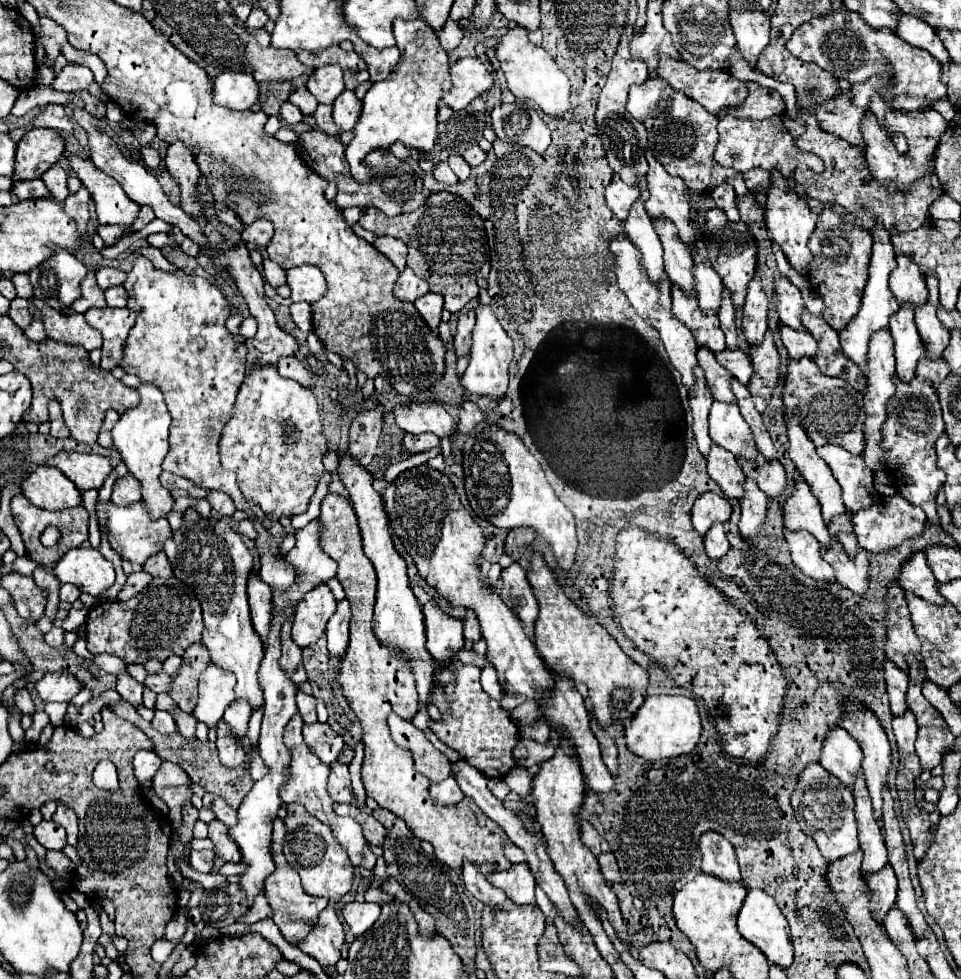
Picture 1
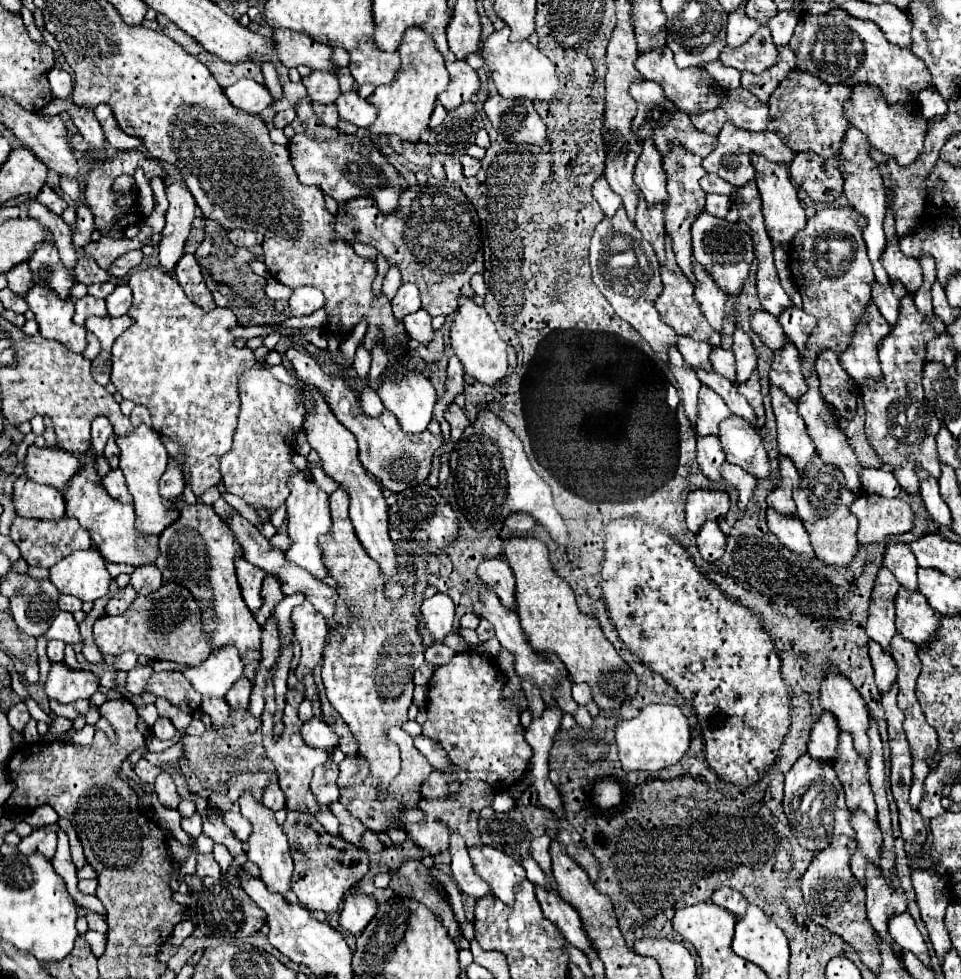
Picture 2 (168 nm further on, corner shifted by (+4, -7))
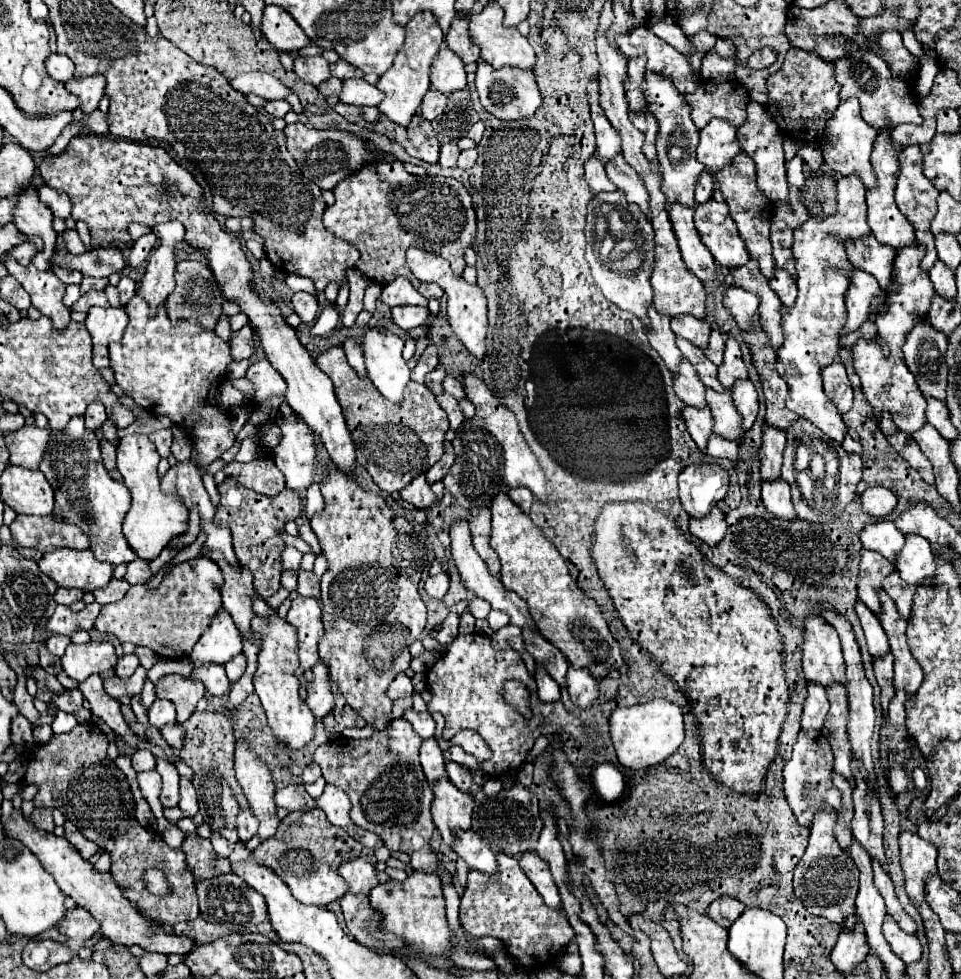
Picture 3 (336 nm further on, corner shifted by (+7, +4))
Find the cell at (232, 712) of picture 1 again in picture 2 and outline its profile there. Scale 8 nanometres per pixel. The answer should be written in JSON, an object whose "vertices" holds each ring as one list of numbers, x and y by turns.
{"vertices":[[240,678,236,680,236,684,232,684,232,688,228,690,228,696,226,696,226,702,230,704,230,708,248,708,248,702,250,702,250,682,248,678]]}

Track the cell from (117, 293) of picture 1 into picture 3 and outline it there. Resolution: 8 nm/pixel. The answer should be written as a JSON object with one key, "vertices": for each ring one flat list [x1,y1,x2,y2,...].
{"vertices":[[123,275,123,277,121,277,121,281,119,281,119,285,117,285,121,305,125,305,125,303,127,303,127,301,133,297,135,287,137,287,137,283,135,283,131,277,127,277,127,275]]}

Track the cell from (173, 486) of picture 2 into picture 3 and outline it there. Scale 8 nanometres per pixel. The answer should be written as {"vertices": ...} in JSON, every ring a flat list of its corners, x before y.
{"vertices":[[161,429,161,431,155,431,149,435,149,439,155,443,159,455,163,459,171,459,171,443,173,443,173,435,169,429]]}

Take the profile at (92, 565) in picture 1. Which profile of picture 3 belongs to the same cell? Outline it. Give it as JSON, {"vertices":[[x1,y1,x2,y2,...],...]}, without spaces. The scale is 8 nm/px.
{"vertices":[[55,549,41,557,39,569,59,587,101,589,113,579,113,565,97,561,91,549]]}

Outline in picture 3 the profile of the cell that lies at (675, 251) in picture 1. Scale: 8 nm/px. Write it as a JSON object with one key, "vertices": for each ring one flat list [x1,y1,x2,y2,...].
{"vertices":[[621,157,613,159,613,165,605,165,607,169,607,177,617,185,617,189,621,189,627,195,629,203,635,203,641,213,651,219,651,211,649,211,649,191,645,187,645,183,641,181,641,177,637,175,637,171]]}

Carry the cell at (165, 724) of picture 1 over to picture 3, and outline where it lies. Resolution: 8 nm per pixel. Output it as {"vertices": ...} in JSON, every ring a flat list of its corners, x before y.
{"vertices":[[155,701,151,705,151,709,147,711,149,715,149,723,157,729,163,729,165,725,173,725,177,719,175,719,175,705,171,701]]}

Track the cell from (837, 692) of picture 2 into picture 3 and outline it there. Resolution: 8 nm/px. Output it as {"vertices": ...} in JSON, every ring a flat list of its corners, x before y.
{"vertices":[[809,617,805,623,803,673,809,683,819,683,823,687,847,683,839,635,819,617]]}

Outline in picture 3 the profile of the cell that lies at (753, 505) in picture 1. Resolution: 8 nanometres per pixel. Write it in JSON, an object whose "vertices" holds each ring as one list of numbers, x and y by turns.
{"vertices":[[717,435,709,439,707,453,711,457,729,457,733,463,739,463,739,445,733,441,725,441,723,437,717,437]]}

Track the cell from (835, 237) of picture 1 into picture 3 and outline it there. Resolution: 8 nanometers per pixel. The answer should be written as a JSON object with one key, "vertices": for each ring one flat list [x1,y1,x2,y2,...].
{"vertices":[[841,177,837,181,837,213,829,217,809,217,793,237,793,257,797,267,799,297,793,309,785,309,785,343,777,351,777,371,789,385,787,407,799,417,811,421,835,443,843,443,847,427,837,407,827,399,821,385,821,367,833,363,839,353,839,329,845,325,845,293,851,285,847,273,855,267,847,257,845,243,869,235,865,217,865,189,857,177]]}

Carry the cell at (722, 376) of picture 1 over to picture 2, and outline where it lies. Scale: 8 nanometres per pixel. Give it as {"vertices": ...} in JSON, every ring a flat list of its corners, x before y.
{"vertices":[[678,336,676,346,678,346,682,358,686,360,686,364,690,364,692,368,712,370,712,364,710,364,710,358,708,358,710,352,712,352,712,346,708,342,700,342,700,340]]}

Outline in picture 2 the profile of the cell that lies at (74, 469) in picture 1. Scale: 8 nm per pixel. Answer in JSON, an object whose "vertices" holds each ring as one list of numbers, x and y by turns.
{"vertices":[[32,444,26,452,24,470,26,476,38,484,48,484,64,490,68,480,78,472,80,460,62,448,40,448]]}

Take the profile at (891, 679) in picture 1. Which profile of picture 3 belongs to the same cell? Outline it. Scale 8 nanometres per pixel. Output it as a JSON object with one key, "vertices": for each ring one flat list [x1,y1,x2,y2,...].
{"vertices":[[857,601,855,611,857,611,861,627,865,631,871,657,885,657,889,653,889,643,887,643,887,637,885,637,885,631,881,627,879,619,873,617,873,613,869,613,869,609,865,609,865,605,861,605,861,601]]}

